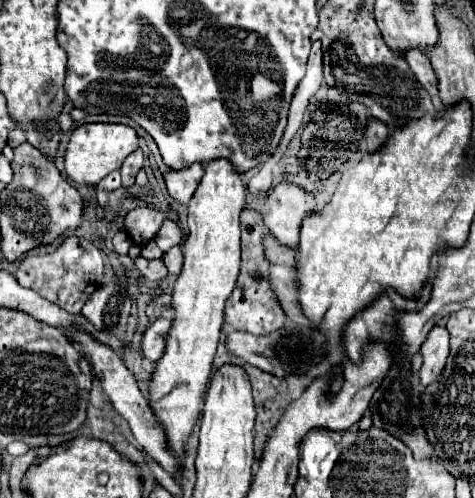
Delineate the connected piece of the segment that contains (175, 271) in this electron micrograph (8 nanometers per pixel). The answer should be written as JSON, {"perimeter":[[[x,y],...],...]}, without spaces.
{"perimeter":[[[171,247],[167,253],[163,253],[163,261],[169,269],[171,275],[179,275],[181,267],[183,267],[183,253],[179,247]]]}

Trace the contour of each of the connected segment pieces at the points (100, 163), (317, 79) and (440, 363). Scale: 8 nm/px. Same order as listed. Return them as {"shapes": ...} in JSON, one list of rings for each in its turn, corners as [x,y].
{"shapes":[[[[87,123],[71,133],[65,155],[65,171],[71,181],[79,185],[97,185],[111,171],[121,169],[127,155],[139,149],[139,135],[133,127],[123,123]]],[[[317,40],[312,43],[309,53],[309,61],[307,61],[307,73],[301,79],[297,93],[295,93],[295,101],[309,101],[311,95],[317,93],[317,89],[323,83],[323,52],[321,41]]],[[[435,325],[421,347],[423,365],[421,365],[421,383],[429,385],[439,381],[441,371],[445,367],[445,359],[449,357],[449,333],[445,327]]]]}

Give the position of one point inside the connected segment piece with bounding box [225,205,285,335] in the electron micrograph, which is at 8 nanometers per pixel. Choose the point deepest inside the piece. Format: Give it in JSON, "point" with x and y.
{"point":[251,307]}

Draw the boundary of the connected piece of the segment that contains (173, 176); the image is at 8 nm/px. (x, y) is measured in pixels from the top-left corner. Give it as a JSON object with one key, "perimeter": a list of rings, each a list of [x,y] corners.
{"perimeter":[[[195,163],[191,167],[187,167],[187,169],[165,173],[165,185],[167,185],[169,195],[177,203],[187,205],[189,199],[193,197],[195,189],[197,189],[197,185],[201,183],[201,177],[203,177],[203,167],[199,163]]]}

